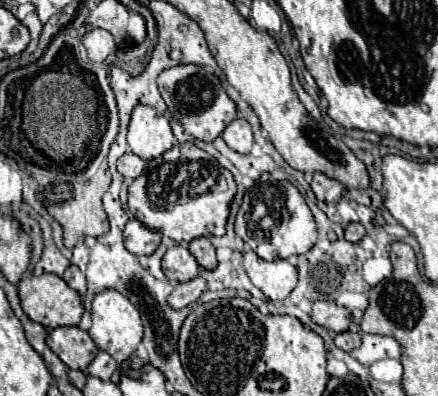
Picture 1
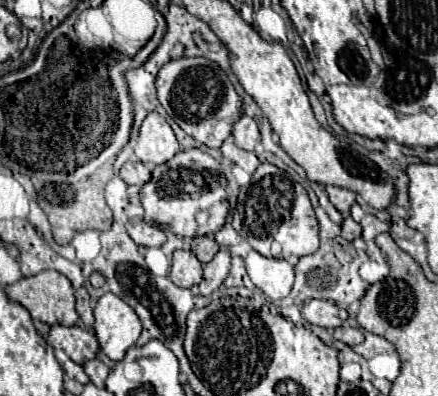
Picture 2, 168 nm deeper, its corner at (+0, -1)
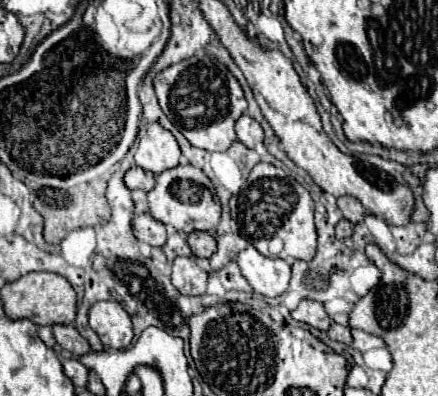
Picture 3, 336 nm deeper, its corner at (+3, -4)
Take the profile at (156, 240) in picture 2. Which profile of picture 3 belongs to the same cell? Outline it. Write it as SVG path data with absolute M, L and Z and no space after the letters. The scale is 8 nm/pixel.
M150 214L134 216L132 226L134 226L134 236L140 242L146 242L150 246L164 246L166 226L162 222L158 222L158 220L154 220Z

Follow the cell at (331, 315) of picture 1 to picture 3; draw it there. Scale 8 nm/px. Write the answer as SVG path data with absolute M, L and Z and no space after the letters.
M302 300L298 304L298 308L292 310L292 318L298 322L304 322L308 326L314 326L318 330L328 330L332 324L324 306L320 302L314 302L314 300Z

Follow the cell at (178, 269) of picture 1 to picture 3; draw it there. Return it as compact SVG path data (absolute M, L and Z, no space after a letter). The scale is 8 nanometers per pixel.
M176 258L172 264L172 284L186 296L206 294L208 272L202 270L194 258Z

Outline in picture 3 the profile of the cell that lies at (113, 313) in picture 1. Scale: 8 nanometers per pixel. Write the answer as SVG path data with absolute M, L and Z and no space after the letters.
M96 302L88 312L88 324L108 350L120 350L132 342L134 334L130 316L118 302Z

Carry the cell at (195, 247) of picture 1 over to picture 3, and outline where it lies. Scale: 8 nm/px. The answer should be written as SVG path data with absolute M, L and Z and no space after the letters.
M208 232L188 234L188 244L198 258L210 258L216 252L216 238Z

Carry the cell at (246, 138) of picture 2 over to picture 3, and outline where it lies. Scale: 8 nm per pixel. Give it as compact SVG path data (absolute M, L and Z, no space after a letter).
M242 114L236 122L236 134L238 134L238 140L248 146L248 148L254 148L258 142L264 140L264 130L262 126L248 114Z

